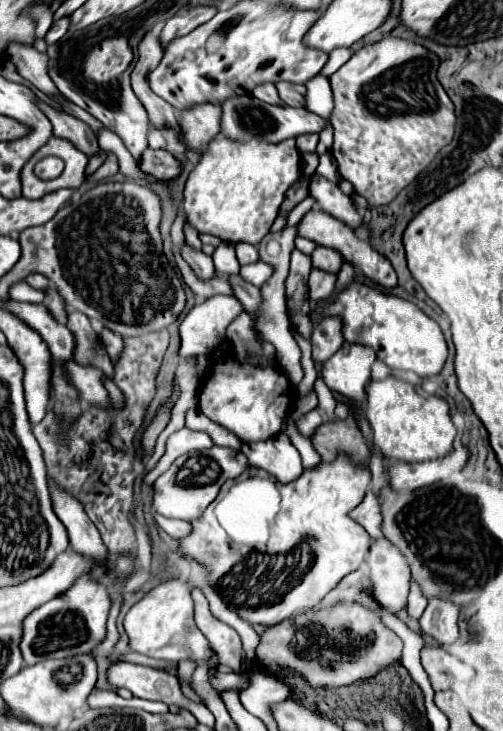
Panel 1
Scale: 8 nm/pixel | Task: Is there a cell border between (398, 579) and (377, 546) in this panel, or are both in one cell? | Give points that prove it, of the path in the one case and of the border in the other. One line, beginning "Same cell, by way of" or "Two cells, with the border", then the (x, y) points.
Same cell, by way of (390, 562)

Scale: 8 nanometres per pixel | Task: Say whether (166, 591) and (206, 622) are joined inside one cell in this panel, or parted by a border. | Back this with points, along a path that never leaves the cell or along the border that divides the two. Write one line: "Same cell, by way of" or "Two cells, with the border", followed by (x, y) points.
Two cells, with the border (192, 586), (195, 622), (197, 628), (201, 630), (201, 632), (205, 635), (205, 638), (207, 638), (207, 640), (209, 641), (210, 647), (214, 652)

